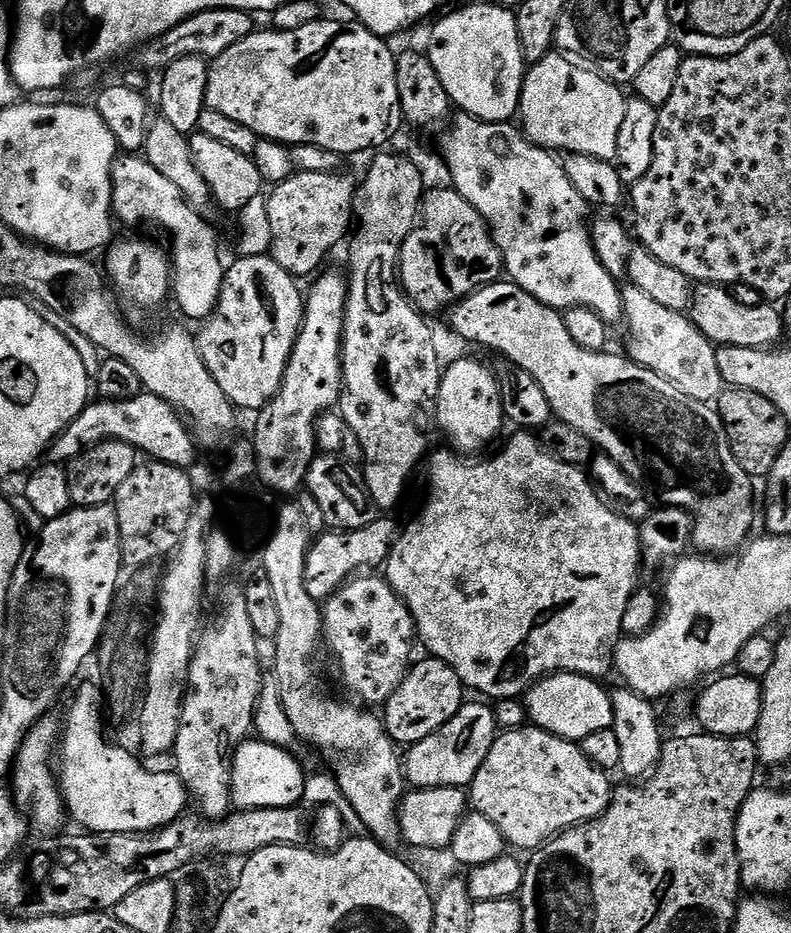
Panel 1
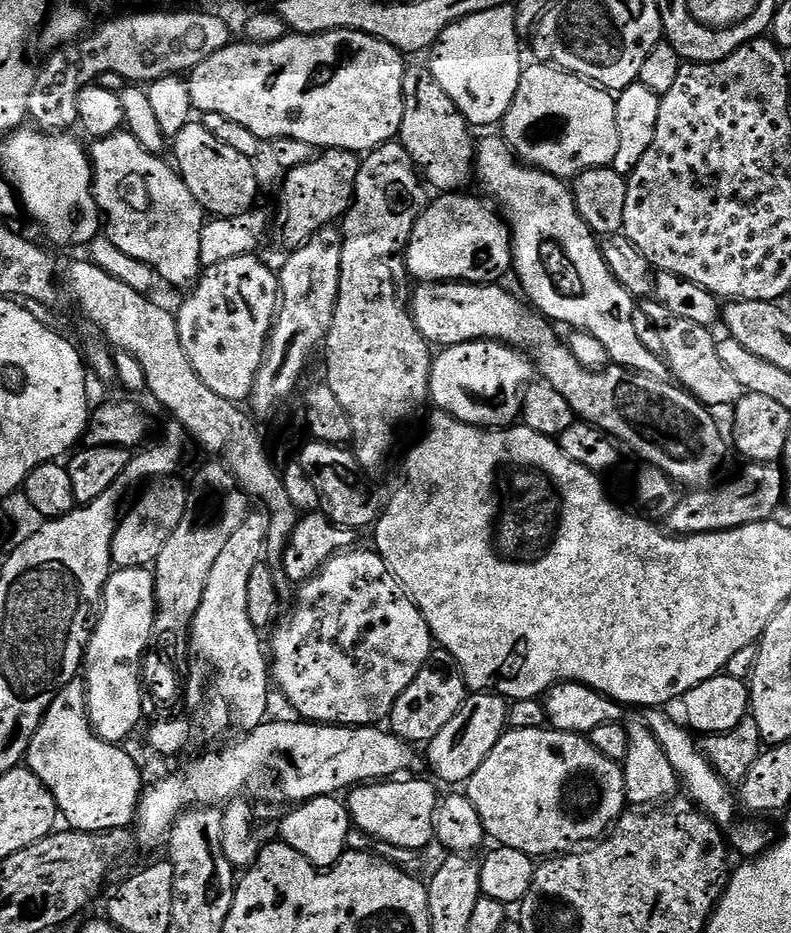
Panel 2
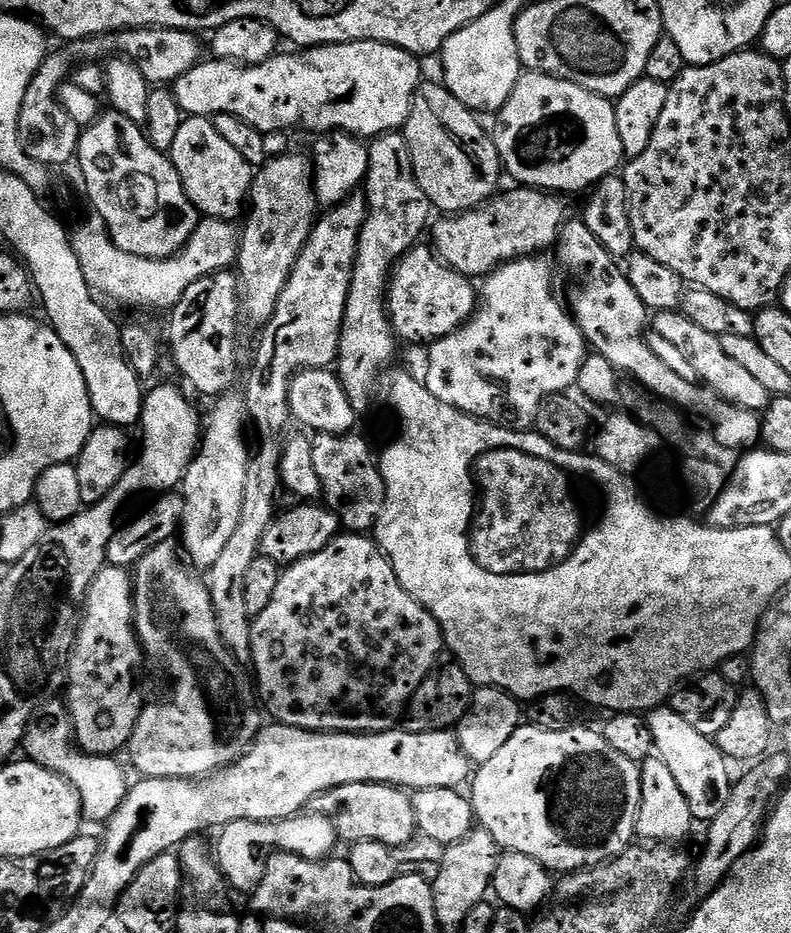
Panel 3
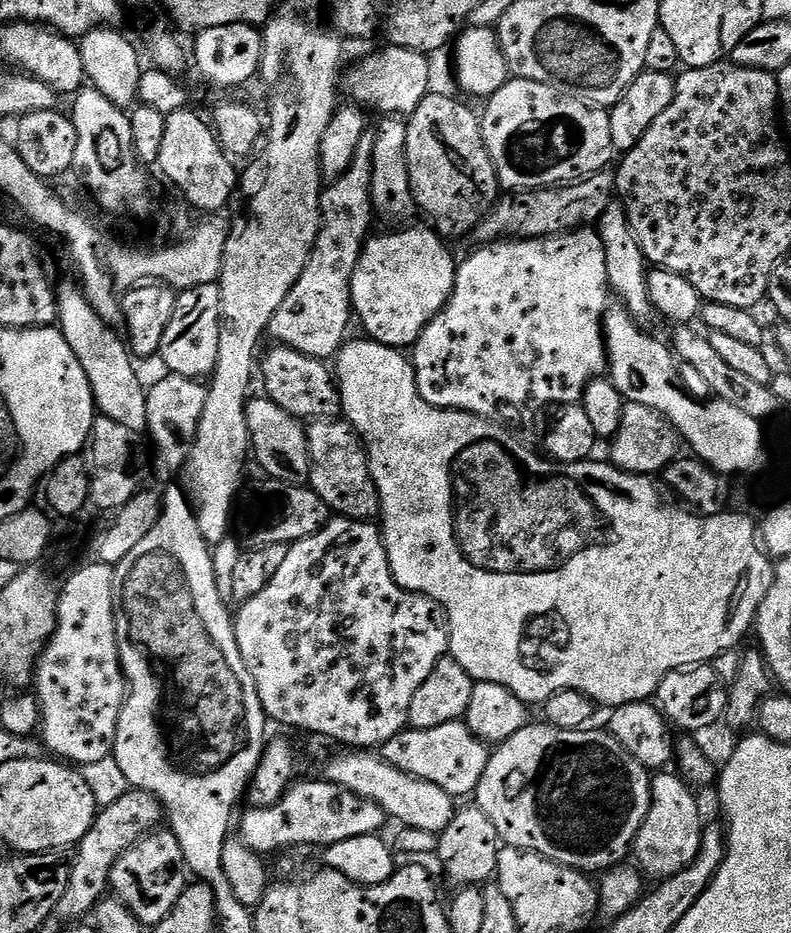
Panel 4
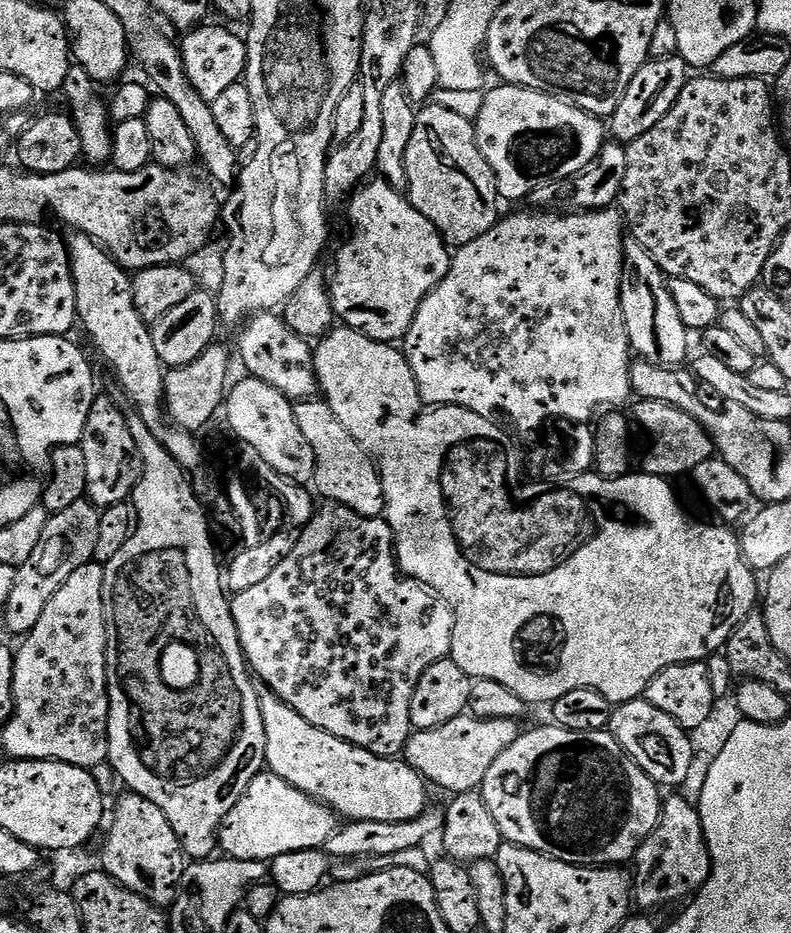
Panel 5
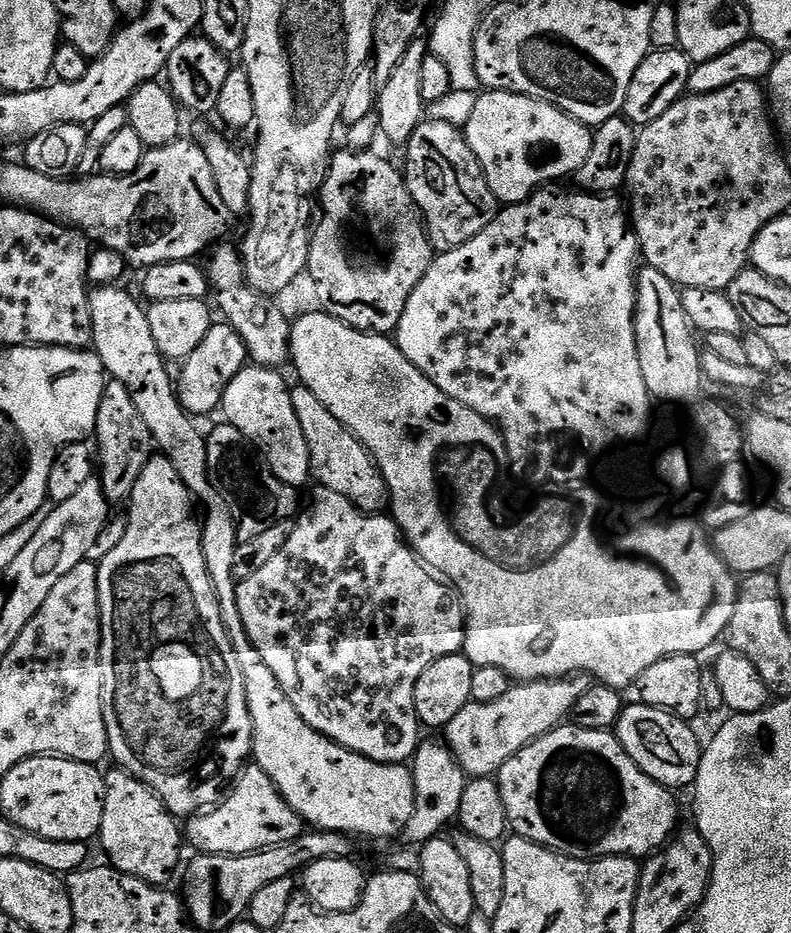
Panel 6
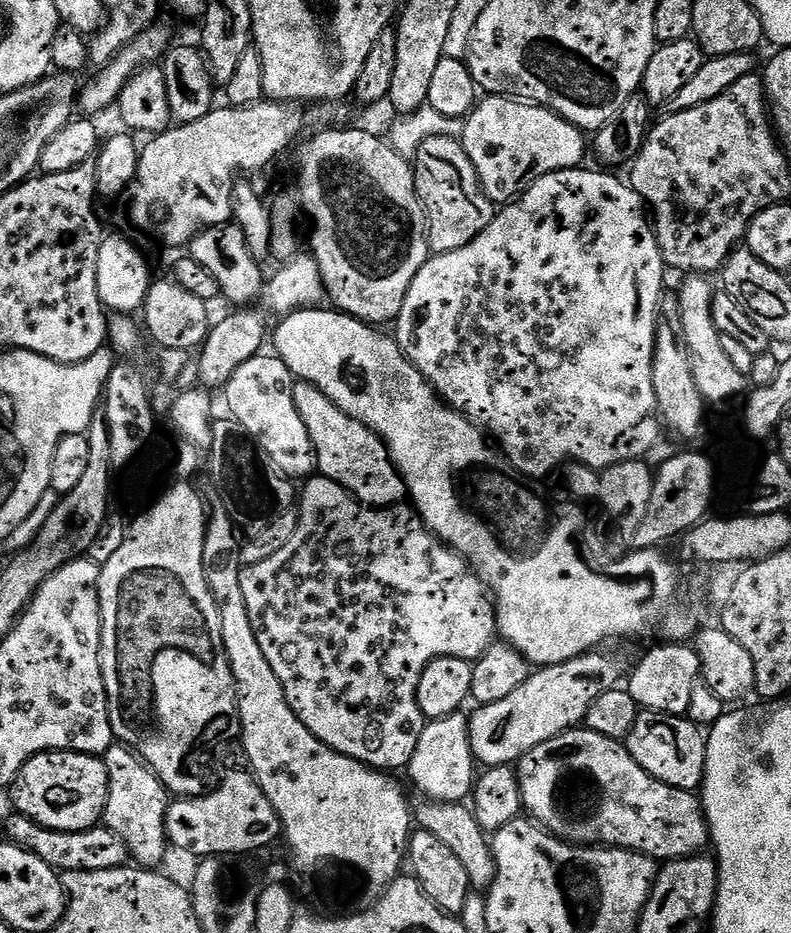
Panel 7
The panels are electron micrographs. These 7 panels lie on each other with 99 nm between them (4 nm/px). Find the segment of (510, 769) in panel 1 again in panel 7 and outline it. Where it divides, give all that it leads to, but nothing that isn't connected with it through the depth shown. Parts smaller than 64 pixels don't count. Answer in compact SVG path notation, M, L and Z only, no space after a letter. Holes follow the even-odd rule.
M577 726L569 732L564 732L560 736L550 738L546 742L542 742L542 746L534 746L534 750L530 750L515 765L516 781L520 787L520 803L523 811L541 828L545 828L553 836L558 837L566 844L574 844L577 846L603 846L606 848L625 848L631 852L641 852L644 856L650 856L657 862L667 862L669 860L687 860L694 856L699 856L707 849L710 844L708 835L708 821L704 819L704 805L701 797L696 792L687 792L681 788L670 786L666 782L662 782L658 778L654 778L646 770L642 770L642 766L638 766L638 762L634 762L634 758L628 753L627 747L621 741L611 740L602 734L594 734L586 726Z

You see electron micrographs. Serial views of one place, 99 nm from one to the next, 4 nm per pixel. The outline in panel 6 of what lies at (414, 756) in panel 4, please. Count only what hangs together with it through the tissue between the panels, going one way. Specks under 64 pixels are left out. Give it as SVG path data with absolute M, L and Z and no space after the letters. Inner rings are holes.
M583 674L559 680L529 680L517 683L509 687L508 692L502 694L502 698L494 698L494 702L467 704L442 730L443 743L452 751L452 756L460 764L465 777L495 777L502 765L510 762L514 754L518 754L518 750L530 746L530 742L542 738L547 732L561 727L572 716L574 706L582 698L582 694L586 694L586 690L593 686L592 677Z

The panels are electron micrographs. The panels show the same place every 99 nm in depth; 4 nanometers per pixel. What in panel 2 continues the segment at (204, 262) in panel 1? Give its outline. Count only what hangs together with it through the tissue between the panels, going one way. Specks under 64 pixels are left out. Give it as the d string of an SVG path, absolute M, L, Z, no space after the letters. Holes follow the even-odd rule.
M121 130L115 132L112 136L106 137L105 140L92 140L90 144L90 155L92 157L92 193L96 196L96 205L100 207L103 219L106 221L106 237L110 242L122 250L122 254L129 255L130 258L136 259L140 263L148 264L153 269L156 276L161 281L173 284L176 288L184 288L188 290L195 285L196 281L202 275L202 232L206 223L206 213L204 207L198 202L198 198L194 198L194 194L190 194L190 190L186 190L186 182L181 178L179 172L171 163L168 164L163 159L163 155L146 150L142 146L142 142L138 142L138 138L134 138L131 132Z

